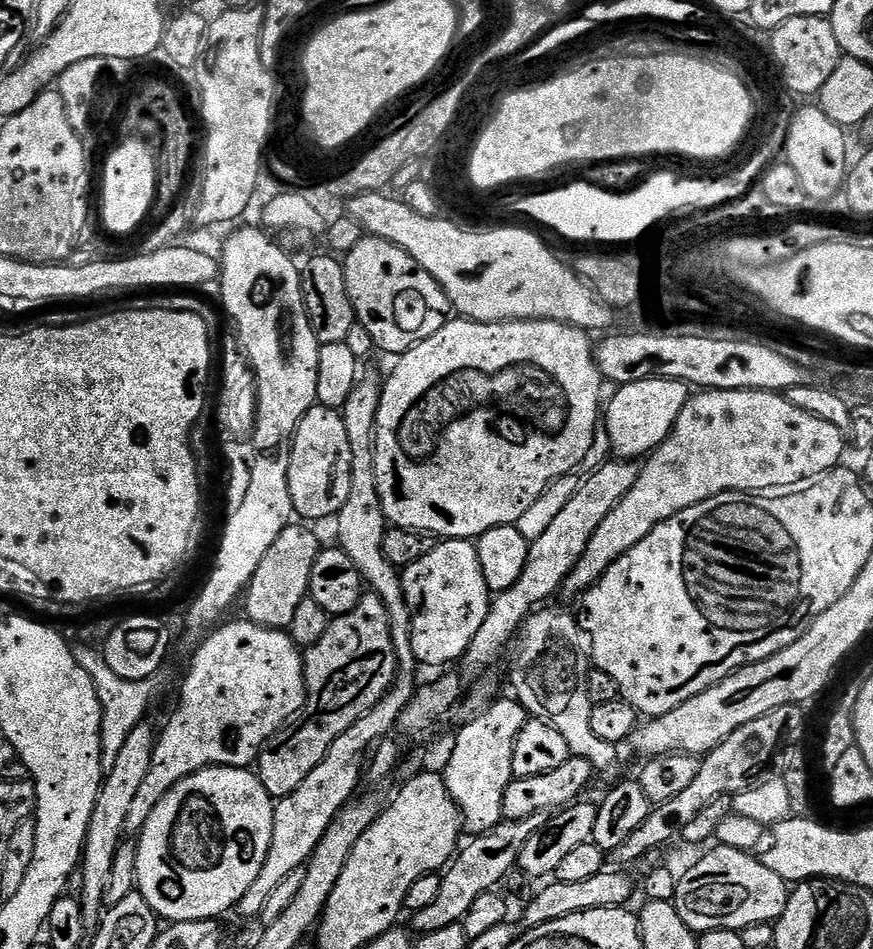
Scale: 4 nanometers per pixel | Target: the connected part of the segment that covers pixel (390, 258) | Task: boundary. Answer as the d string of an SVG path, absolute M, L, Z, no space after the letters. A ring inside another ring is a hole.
M363 238L353 249L343 257L344 277L346 278L346 290L350 294L350 302L356 311L356 322L366 328L375 347L381 352L393 352L399 354L410 350L418 342L430 338L430 334L438 334L442 326L450 319L450 305L444 288L406 250L394 246L385 240L375 238Z

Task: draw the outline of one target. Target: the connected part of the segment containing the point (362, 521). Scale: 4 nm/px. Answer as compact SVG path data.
M361 375L343 406L346 434L350 438L350 495L346 497L342 510L336 513L334 523L336 532L340 535L339 547L344 549L350 562L358 566L361 580L378 598L382 598L386 606L386 614L390 618L390 634L396 651L396 677L388 687L388 693L371 710L362 714L362 718L358 718L358 722L350 726L350 730L334 738L334 746L330 746L326 758L322 758L322 762L318 762L318 766L314 766L314 770L306 774L302 786L275 801L274 834L270 834L270 850L266 850L266 862L262 862L258 878L254 878L250 890L242 894L234 909L235 915L240 915L244 920L255 921L259 918L270 894L274 894L274 889L281 882L286 882L288 875L301 871L307 864L318 842L322 842L322 834L326 834L332 819L357 795L356 787L359 786L360 779L366 776L366 757L391 733L388 732L391 728L395 729L399 725L400 716L412 701L412 695L418 687L418 665L412 645L412 615L404 597L401 573L384 557L382 550L386 521L374 478L376 419L381 391L381 377Z

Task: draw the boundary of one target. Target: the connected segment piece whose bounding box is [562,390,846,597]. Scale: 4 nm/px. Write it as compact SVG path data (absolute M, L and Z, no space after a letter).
M700 390L689 395L686 406L682 406L682 414L678 414L674 422L672 433L643 461L640 477L630 494L626 494L626 498L606 514L606 522L594 530L594 538L590 538L586 552L578 558L578 566L564 580L563 595L579 597L587 592L604 577L613 562L638 546L638 542L658 525L698 502L706 502L706 498L714 498L723 492L764 494L815 480L843 461L840 459L844 456L844 440L846 444L845 433L840 432L838 426L830 426L830 422L822 422L822 418L814 418L814 414L806 414L806 410L798 410L787 395L778 392Z

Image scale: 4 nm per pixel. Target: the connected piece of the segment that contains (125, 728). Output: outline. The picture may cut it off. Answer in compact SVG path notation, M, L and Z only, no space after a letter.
M76 644L72 648L74 658L86 674L90 674L90 682L94 682L94 690L98 694L98 702L102 706L102 722L100 723L100 761L105 773L114 770L114 758L118 758L118 750L130 738L134 726L145 723L148 711L152 703L168 688L167 671L161 670L156 675L145 680L127 680L118 678L110 666L106 666L103 651L88 648L85 644Z

